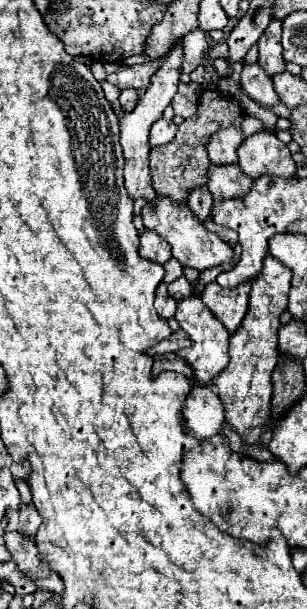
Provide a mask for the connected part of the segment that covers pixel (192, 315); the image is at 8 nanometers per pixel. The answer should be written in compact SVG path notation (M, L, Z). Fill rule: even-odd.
M192 294L190 298L178 300L178 310L174 318L178 320L180 328L192 338L192 346L180 350L178 354L192 364L194 376L200 384L210 384L212 378L228 366L228 336L230 336L228 330L224 328L224 324L220 324L220 320L204 306L200 296L196 294Z

